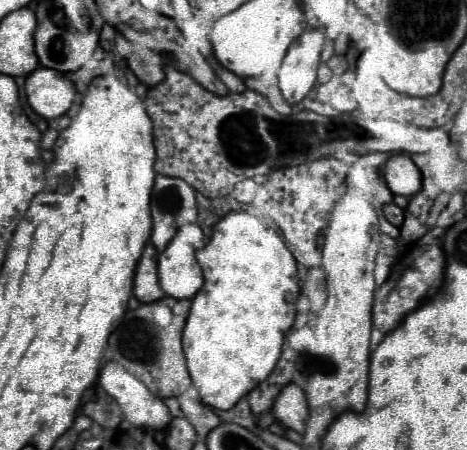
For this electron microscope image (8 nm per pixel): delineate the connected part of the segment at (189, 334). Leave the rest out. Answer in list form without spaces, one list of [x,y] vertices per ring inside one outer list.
[[[243,210],[229,212],[215,224],[211,240],[197,252],[197,262],[203,268],[205,284],[191,300],[191,312],[183,330],[183,352],[201,400],[211,408],[229,410],[271,374],[281,356],[283,338],[295,322],[295,302],[301,292],[297,262],[271,224]]]

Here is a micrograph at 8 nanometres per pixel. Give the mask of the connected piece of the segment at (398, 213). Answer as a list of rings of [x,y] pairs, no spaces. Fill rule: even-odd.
[[[393,202],[385,204],[385,206],[383,206],[383,214],[385,214],[385,218],[387,218],[393,226],[401,226],[401,224],[403,224],[403,210],[401,210],[397,204],[393,204]]]

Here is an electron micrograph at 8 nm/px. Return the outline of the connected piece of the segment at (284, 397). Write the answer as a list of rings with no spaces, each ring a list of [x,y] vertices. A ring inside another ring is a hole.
[[[293,382],[287,384],[281,390],[281,394],[277,396],[277,402],[273,404],[273,414],[287,428],[297,430],[299,434],[303,434],[305,432],[305,422],[309,418],[305,392],[297,384],[293,384]]]

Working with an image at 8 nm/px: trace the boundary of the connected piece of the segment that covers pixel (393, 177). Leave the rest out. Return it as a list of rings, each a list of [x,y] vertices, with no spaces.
[[[393,154],[381,168],[381,174],[393,194],[411,198],[421,190],[423,176],[407,154]]]

